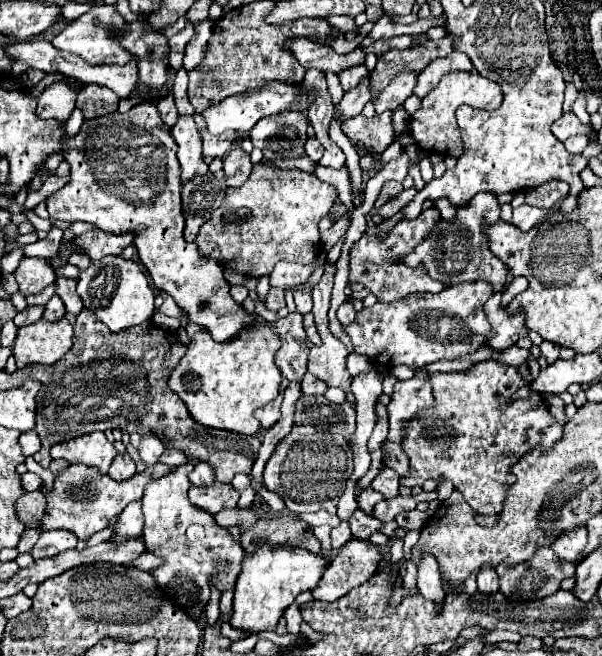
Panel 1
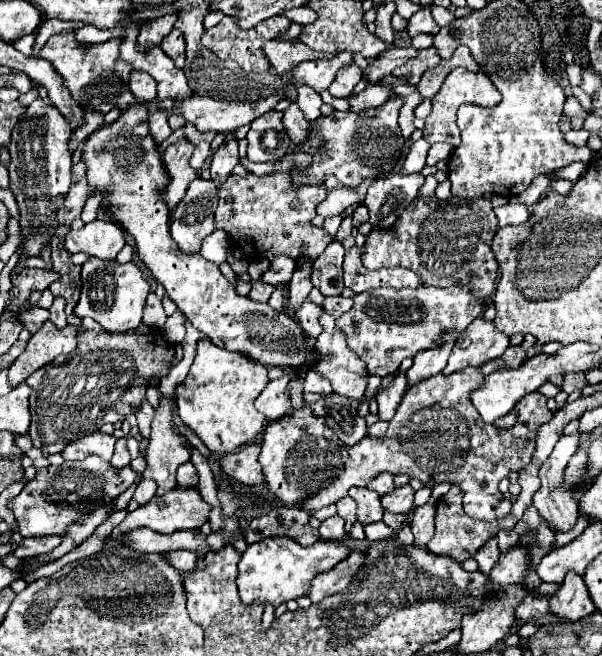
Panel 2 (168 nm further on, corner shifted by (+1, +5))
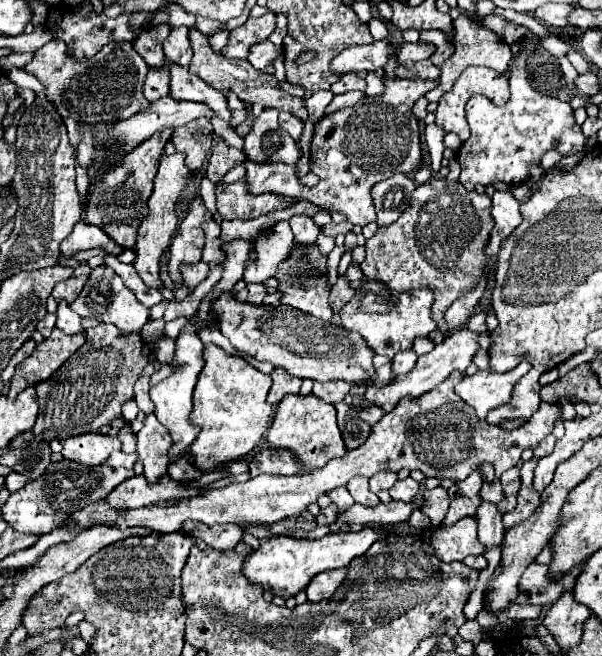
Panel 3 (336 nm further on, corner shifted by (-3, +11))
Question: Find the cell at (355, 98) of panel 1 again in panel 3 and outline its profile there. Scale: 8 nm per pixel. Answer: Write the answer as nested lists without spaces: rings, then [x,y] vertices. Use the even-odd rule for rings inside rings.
[[[415,42],[415,44],[403,44],[399,52],[399,62],[407,60],[427,60],[435,52],[435,44]]]

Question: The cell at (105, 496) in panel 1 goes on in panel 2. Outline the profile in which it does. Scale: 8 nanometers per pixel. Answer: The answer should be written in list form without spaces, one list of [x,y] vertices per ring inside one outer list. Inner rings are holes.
[[[90,455],[83,461],[63,462],[61,466],[47,466],[37,470],[35,478],[29,480],[23,490],[9,502],[9,508],[19,522],[21,536],[47,536],[47,534],[67,534],[71,522],[63,522],[63,508],[71,508],[71,512],[85,514],[87,506],[97,508],[109,504],[109,500],[117,498],[137,480],[137,473],[130,465],[113,468],[109,462],[97,455]]]

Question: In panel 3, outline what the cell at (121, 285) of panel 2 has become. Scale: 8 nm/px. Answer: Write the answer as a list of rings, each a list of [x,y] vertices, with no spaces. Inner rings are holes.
[[[99,266],[91,272],[85,288],[71,304],[71,310],[77,312],[81,318],[95,318],[99,322],[115,324],[123,332],[141,332],[143,324],[149,320],[149,310],[135,298],[129,288],[125,288],[121,278],[109,266]]]

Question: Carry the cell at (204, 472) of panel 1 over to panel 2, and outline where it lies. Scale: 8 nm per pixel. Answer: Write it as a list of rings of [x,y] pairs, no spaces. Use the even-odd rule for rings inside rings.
[[[185,462],[183,466],[179,466],[179,470],[177,470],[177,484],[179,486],[183,486],[183,488],[197,486],[197,482],[199,482],[199,474],[191,462]]]

